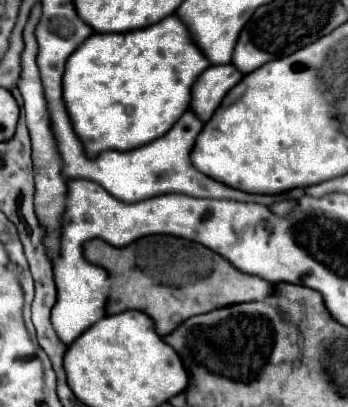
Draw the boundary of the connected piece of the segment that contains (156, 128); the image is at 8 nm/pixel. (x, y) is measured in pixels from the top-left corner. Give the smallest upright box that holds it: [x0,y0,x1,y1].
[64,16,210,156]

